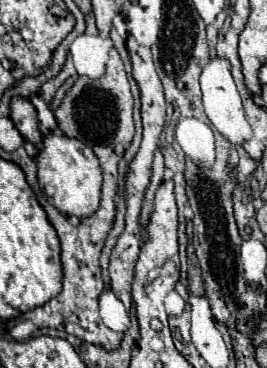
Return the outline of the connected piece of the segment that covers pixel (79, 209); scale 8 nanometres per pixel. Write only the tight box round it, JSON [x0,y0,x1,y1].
[37,132,101,220]

